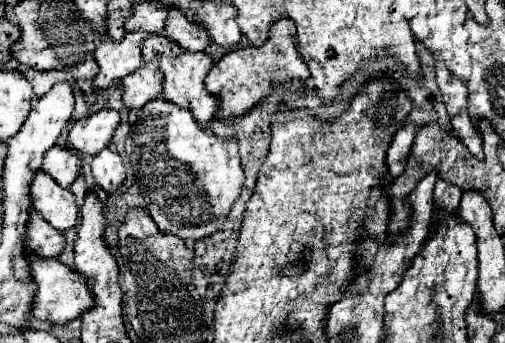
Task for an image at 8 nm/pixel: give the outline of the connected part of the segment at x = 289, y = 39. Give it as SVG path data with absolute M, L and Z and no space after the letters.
M279 17L277 21L273 21L269 29L269 37L263 41L263 45L259 47L247 45L223 55L205 77L205 87L219 101L217 117L233 119L249 111L249 107L253 107L263 97L267 97L271 83L283 83L283 81L307 79L307 77L309 77L309 69L299 55L295 23L289 17Z

